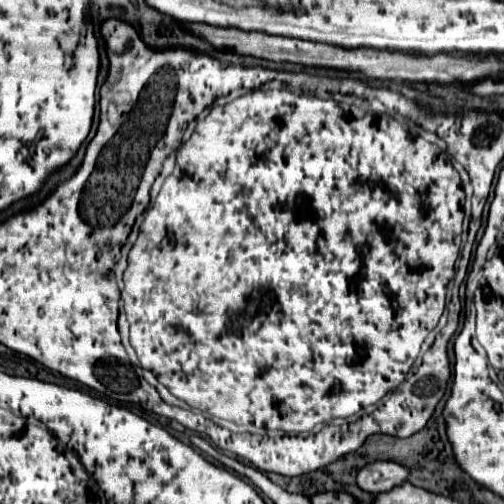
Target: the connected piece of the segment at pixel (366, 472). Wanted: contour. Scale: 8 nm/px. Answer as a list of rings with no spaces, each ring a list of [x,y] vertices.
[[[373,462],[367,464],[359,476],[357,476],[357,484],[367,490],[367,492],[389,492],[395,486],[401,486],[407,482],[411,470],[403,464],[397,462]]]

